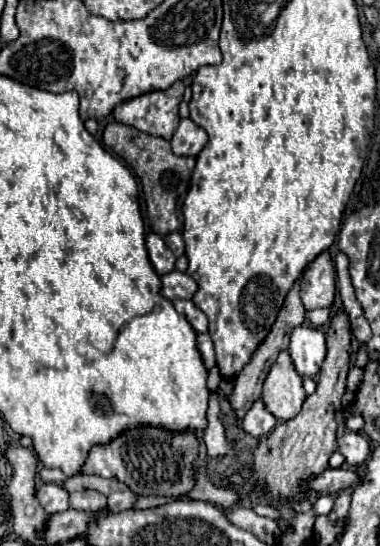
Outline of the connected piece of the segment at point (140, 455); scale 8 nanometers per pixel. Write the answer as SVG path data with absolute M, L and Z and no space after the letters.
M138 427L122 433L108 445L96 445L82 473L94 473L108 479L118 479L134 495L158 495L180 499L186 497L196 485L194 463L198 459L198 439L194 433L170 433L156 427Z

